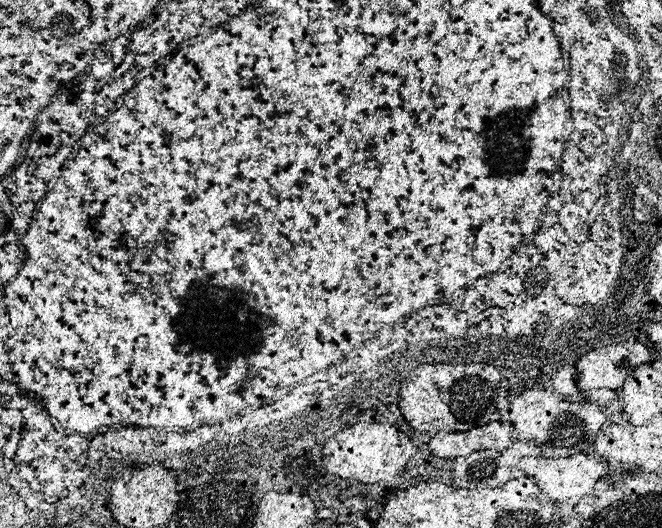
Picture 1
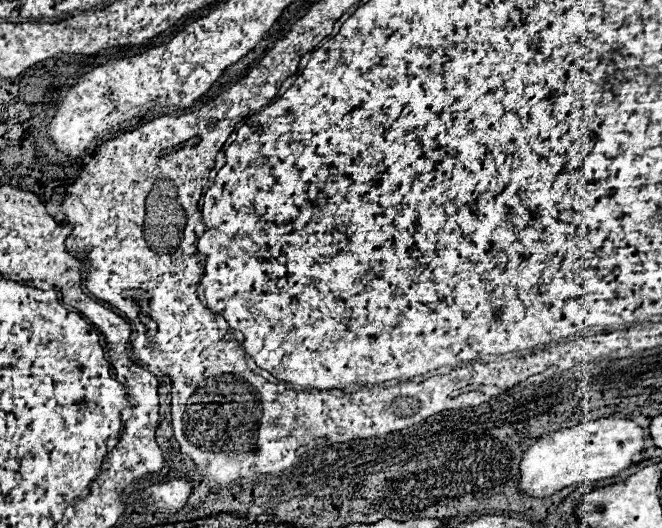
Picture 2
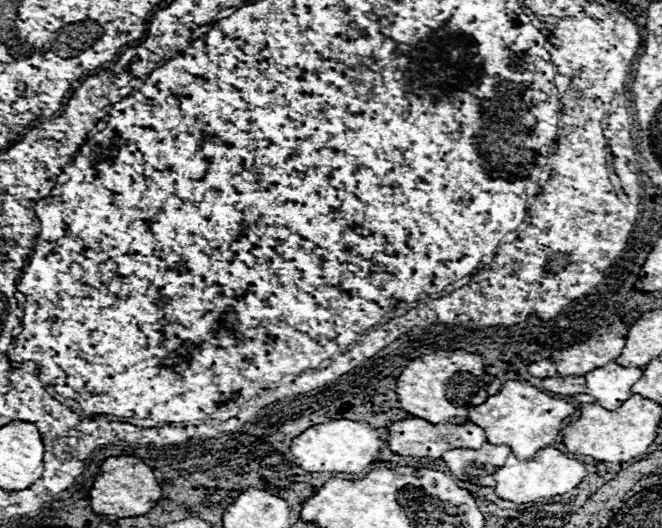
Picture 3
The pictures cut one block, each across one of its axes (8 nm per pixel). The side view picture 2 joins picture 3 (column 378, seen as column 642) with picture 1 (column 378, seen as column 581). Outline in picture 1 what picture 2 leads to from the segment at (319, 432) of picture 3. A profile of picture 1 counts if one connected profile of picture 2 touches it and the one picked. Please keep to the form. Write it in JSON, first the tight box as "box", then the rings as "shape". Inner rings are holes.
{"box":[324,424,418,484],"shape":[[[356,424],[338,432],[324,448],[326,464],[332,468],[334,476],[364,484],[394,480],[414,454],[418,454],[418,448],[412,444],[412,440],[404,432],[386,424]]]}

